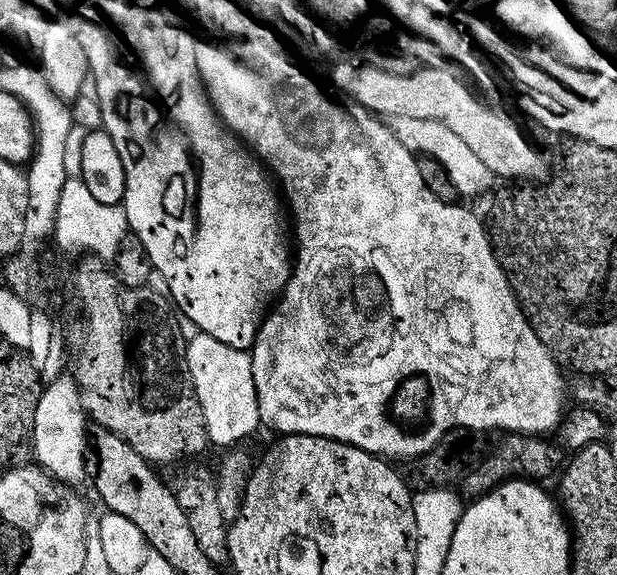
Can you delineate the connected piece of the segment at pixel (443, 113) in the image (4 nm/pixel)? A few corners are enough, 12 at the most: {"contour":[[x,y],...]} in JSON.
{"contour":[[336,63],[332,83],[377,117],[451,129],[504,181],[550,166],[514,120],[444,67]]}

